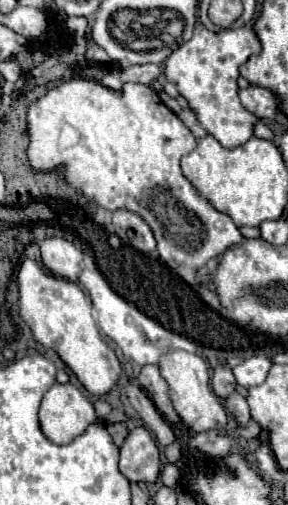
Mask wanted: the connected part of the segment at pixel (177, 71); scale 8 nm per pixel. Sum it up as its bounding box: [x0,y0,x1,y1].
[164,23,260,147]

